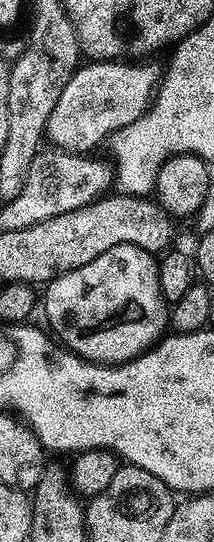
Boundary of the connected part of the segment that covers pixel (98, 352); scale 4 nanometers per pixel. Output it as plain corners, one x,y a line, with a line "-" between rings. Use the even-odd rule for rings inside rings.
116,245
116,249
100,253
96,261
45,284
44,291
49,330
74,354
91,363
127,363
149,351
168,327
168,304
160,293
158,259
136,245

